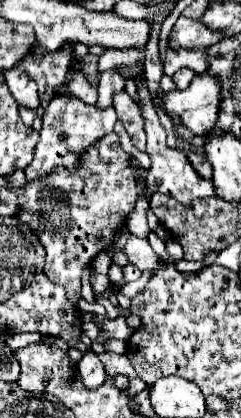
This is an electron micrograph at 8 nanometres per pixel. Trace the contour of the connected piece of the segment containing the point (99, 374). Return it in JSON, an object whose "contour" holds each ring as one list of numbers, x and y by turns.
{"contour":[[92,350,84,354,82,362,78,364,78,372,80,372,82,384,84,384,86,388,98,388,98,386,106,380,104,366,102,366,102,362,98,360,98,356,96,356]]}

